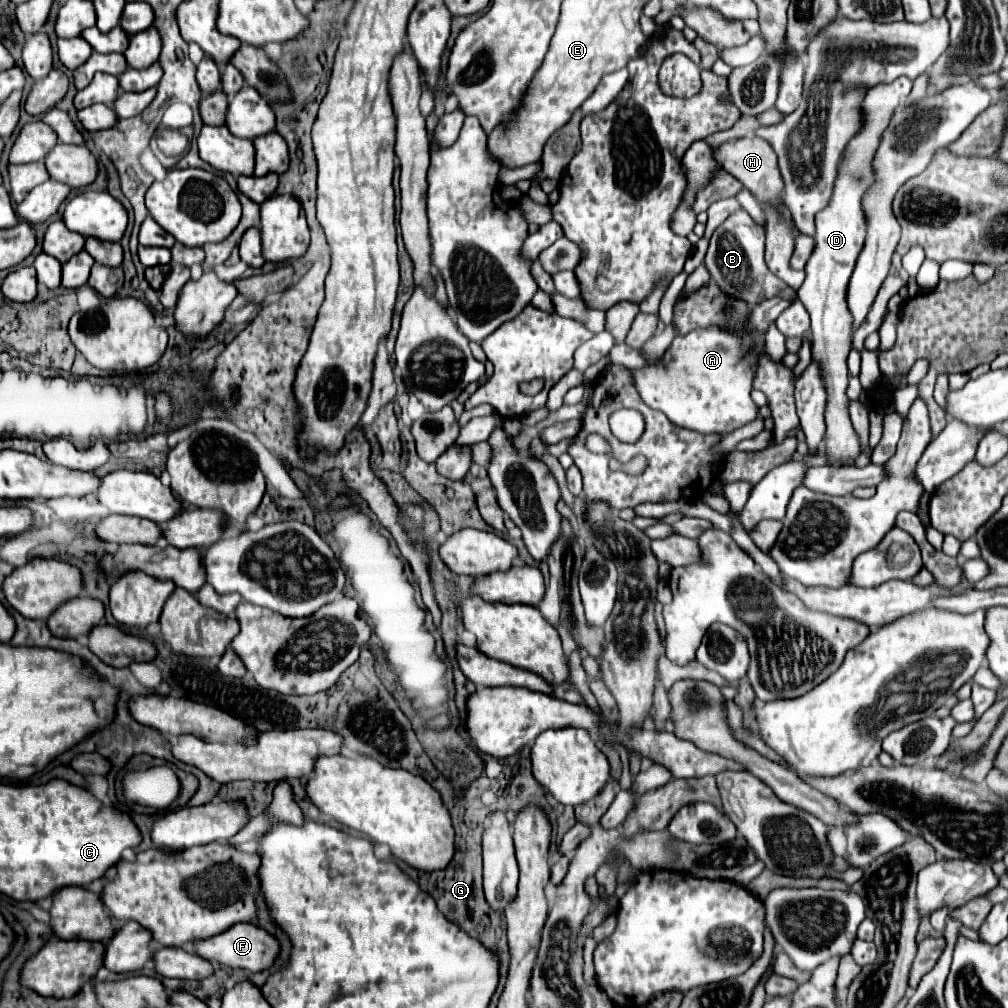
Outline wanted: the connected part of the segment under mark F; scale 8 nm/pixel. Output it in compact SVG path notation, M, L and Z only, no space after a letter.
M236 923L216 937L208 937L204 941L194 941L192 947L194 947L196 955L200 955L212 963L220 963L230 969L240 967L240 969L248 969L252 973L258 973L258 971L270 967L276 953L278 953L276 939L252 923Z

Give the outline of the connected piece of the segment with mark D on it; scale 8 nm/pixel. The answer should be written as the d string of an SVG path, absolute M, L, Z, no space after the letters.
M898 77L894 83L880 83L866 89L864 101L860 105L862 129L856 133L856 137L852 137L852 141L844 149L828 205L822 209L822 213L816 213L814 251L806 263L806 281L796 293L812 319L812 357L816 357L824 367L822 371L828 391L824 443L826 443L826 455L830 457L832 465L848 463L860 453L858 435L852 429L848 417L848 397L846 397L846 385L848 385L846 357L852 347L850 343L852 315L846 307L846 287L854 271L854 265L858 261L860 249L866 241L866 213L862 209L862 199L874 185L872 161L876 157L880 137L888 127L894 109L898 109L906 101L910 89L912 89L912 81L908 77Z

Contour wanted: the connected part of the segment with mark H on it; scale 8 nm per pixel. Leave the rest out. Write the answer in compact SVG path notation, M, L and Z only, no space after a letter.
M742 137L742 139L726 141L714 149L714 157L722 165L722 169L728 171L730 175L734 175L746 189L750 189L750 193L754 193L758 201L770 203L770 205L776 205L780 201L784 183L782 183L782 175L778 171L776 153L772 149L772 145L768 145L768 141L764 141L760 137L752 137L752 139Z

